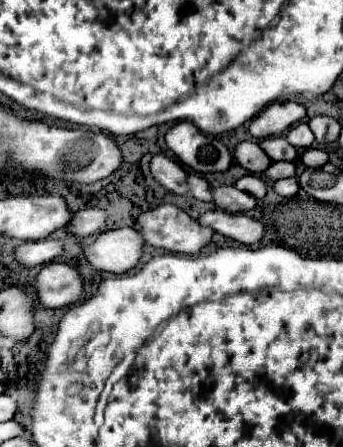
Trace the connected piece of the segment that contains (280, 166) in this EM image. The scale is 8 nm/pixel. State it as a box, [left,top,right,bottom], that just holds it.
[266,161,296,181]

